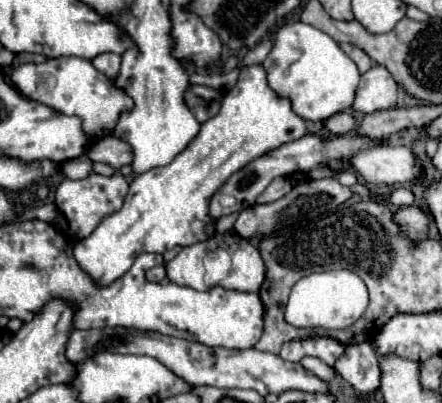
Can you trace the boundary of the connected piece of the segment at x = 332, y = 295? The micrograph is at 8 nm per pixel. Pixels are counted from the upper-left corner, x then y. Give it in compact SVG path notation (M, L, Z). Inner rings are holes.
M329 270L319 274L309 274L301 278L285 306L285 320L295 328L325 328L325 330L343 330L359 320L367 308L369 296L363 280L349 270Z

